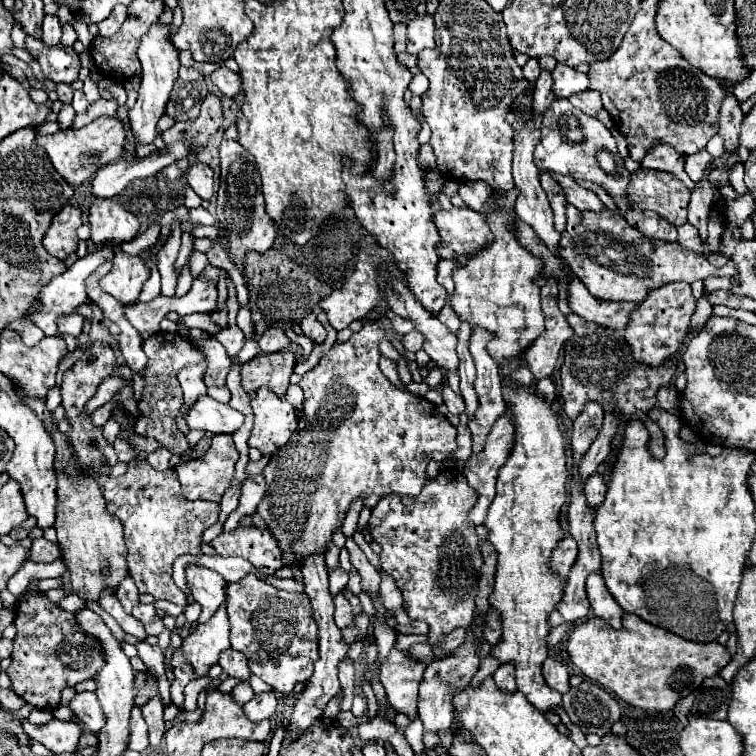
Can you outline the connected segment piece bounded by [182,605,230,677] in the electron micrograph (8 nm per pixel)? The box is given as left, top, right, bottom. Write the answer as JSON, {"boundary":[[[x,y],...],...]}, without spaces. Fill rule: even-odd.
{"boundary":[[[222,605],[206,623],[198,625],[194,633],[184,639],[182,653],[198,677],[208,677],[210,667],[218,663],[218,655],[230,647],[228,633],[228,615]]]}

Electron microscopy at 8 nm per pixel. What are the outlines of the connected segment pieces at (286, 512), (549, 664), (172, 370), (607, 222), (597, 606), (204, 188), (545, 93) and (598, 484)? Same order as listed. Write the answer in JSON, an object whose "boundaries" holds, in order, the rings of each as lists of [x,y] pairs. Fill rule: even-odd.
{"boundaries":[[[[386,317],[364,321],[364,327],[358,333],[354,333],[346,343],[334,343],[320,363],[300,381],[306,397],[302,421],[298,425],[300,431],[294,435],[294,443],[286,443],[282,451],[274,451],[270,463],[266,465],[262,475],[268,483],[268,491],[264,501],[258,505],[258,515],[268,523],[280,551],[290,557],[294,557],[294,549],[298,555],[306,555],[306,551],[324,553],[332,533],[342,527],[350,503],[362,493],[366,497],[386,497],[390,493],[418,495],[418,491],[422,491],[422,483],[426,481],[428,459],[424,453],[456,451],[456,427],[442,413],[438,415],[436,405],[430,401],[418,401],[416,395],[394,387],[382,375],[378,367],[382,355],[378,347],[380,341],[388,339],[392,333],[392,321]]],[[[548,657],[548,659],[544,661],[542,675],[544,675],[546,683],[548,683],[552,689],[556,689],[556,691],[560,691],[560,693],[566,693],[566,691],[568,691],[568,687],[570,687],[570,685],[568,685],[568,671],[566,671],[564,663]]],[[[154,333],[148,339],[142,341],[142,349],[148,357],[148,365],[142,373],[144,379],[144,389],[142,389],[142,397],[138,401],[138,421],[136,421],[136,431],[142,431],[142,435],[150,435],[154,439],[158,439],[162,443],[162,447],[166,447],[170,453],[174,455],[184,455],[186,451],[190,451],[190,443],[186,439],[186,435],[182,431],[178,431],[176,421],[170,417],[168,411],[180,411],[182,407],[182,389],[180,383],[176,379],[176,373],[192,363],[200,363],[204,361],[204,351],[198,349],[194,343],[188,343],[186,337],[182,337],[180,333]]],[[[568,205],[568,223],[558,243],[560,257],[570,265],[570,269],[580,277],[580,281],[588,287],[588,291],[598,299],[626,299],[640,303],[648,289],[674,283],[674,281],[698,281],[710,275],[736,279],[736,263],[728,259],[728,263],[716,269],[708,259],[694,255],[684,249],[678,241],[654,241],[644,237],[638,229],[630,227],[622,215],[612,213],[610,209],[594,215],[590,211],[582,213],[576,207]]],[[[594,573],[586,579],[586,591],[592,605],[592,611],[596,617],[604,619],[614,629],[622,629],[622,607],[616,603],[616,599],[606,591],[604,579],[600,573]]],[[[194,163],[188,167],[186,171],[188,177],[188,185],[204,199],[210,201],[214,195],[214,177],[212,177],[212,169],[206,163]]],[[[542,71],[536,81],[536,89],[534,89],[534,107],[538,107],[538,113],[544,113],[546,107],[550,107],[550,103],[554,101],[552,85],[554,83],[550,77],[550,71]]],[[[598,473],[590,475],[590,479],[584,485],[584,495],[586,495],[588,507],[594,507],[596,509],[602,503],[604,493],[606,493],[606,485],[602,481],[602,475],[598,475]]]]}

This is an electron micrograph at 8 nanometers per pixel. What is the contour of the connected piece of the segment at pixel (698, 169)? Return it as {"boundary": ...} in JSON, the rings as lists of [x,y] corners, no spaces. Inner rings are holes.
{"boundary":[[[702,149],[696,155],[686,157],[686,173],[690,175],[690,179],[694,183],[700,183],[700,179],[704,177],[704,169],[706,169],[706,165],[708,165],[710,159],[712,159],[712,155],[706,149]]]}

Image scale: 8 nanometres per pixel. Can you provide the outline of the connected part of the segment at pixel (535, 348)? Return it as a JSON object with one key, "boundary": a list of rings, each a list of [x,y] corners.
{"boundary":[[[554,297],[542,299],[542,313],[544,313],[544,319],[546,319],[546,331],[522,353],[522,363],[526,363],[528,369],[534,375],[532,387],[540,379],[552,375],[562,345],[574,333],[572,327],[566,323],[564,315],[558,311],[556,303],[558,301]]]}

